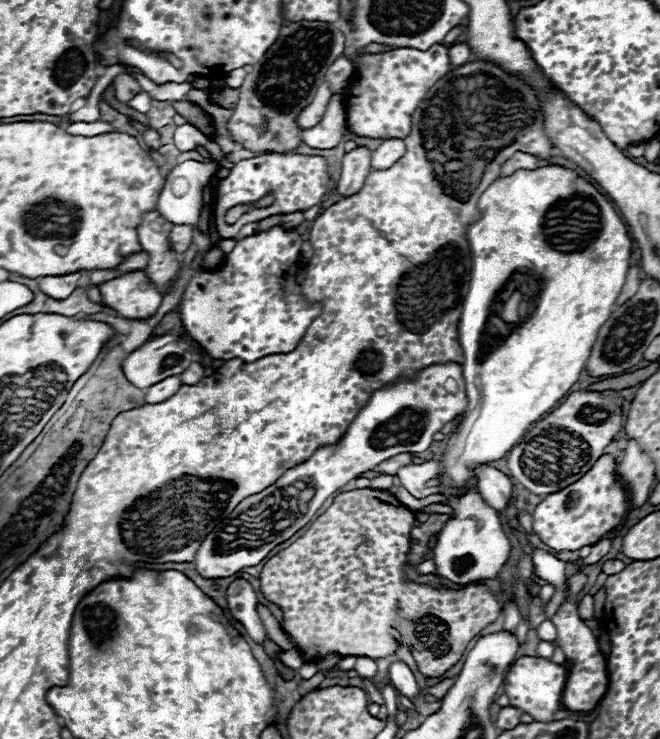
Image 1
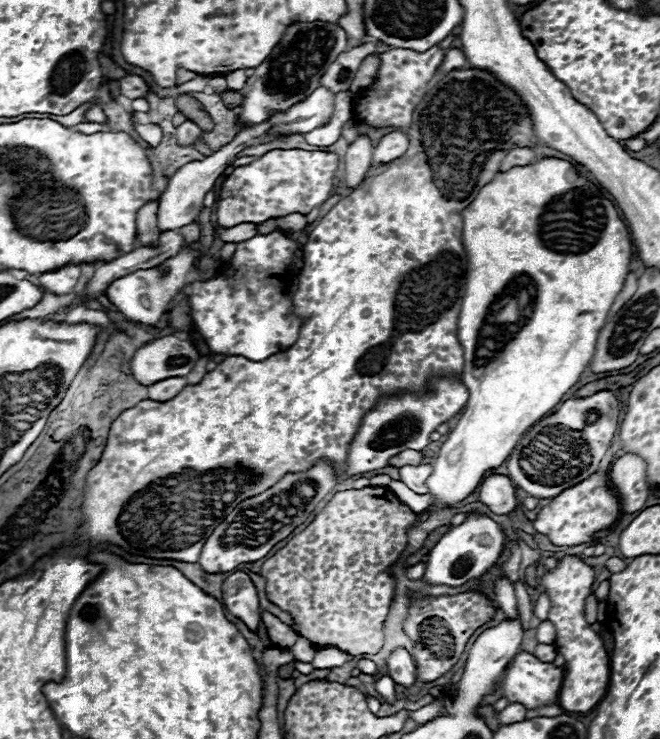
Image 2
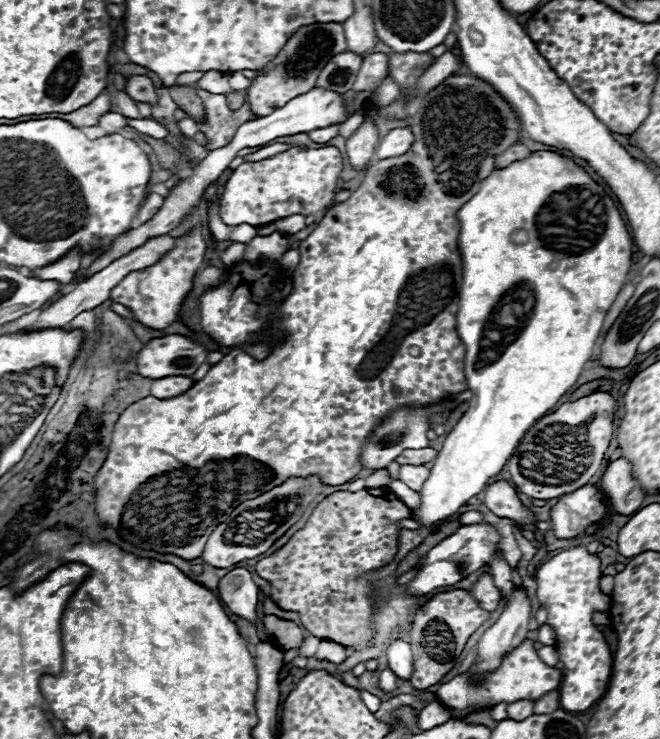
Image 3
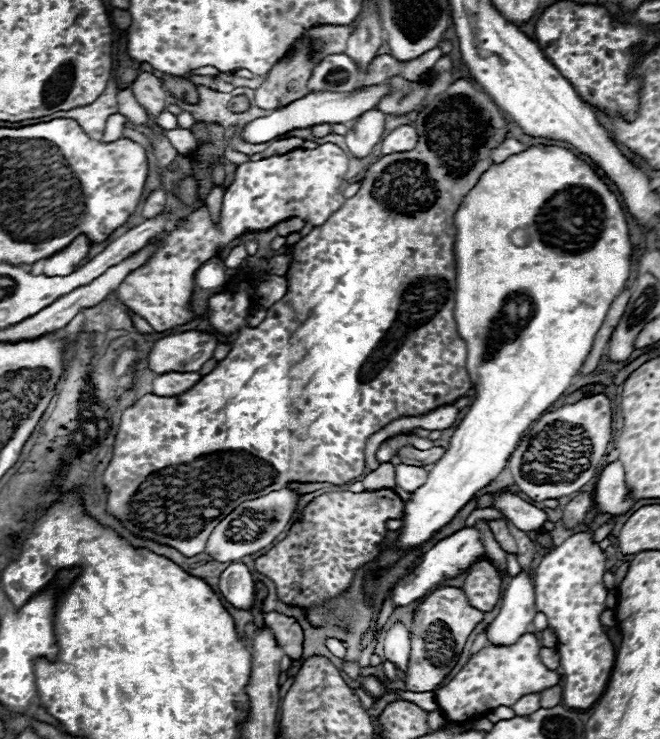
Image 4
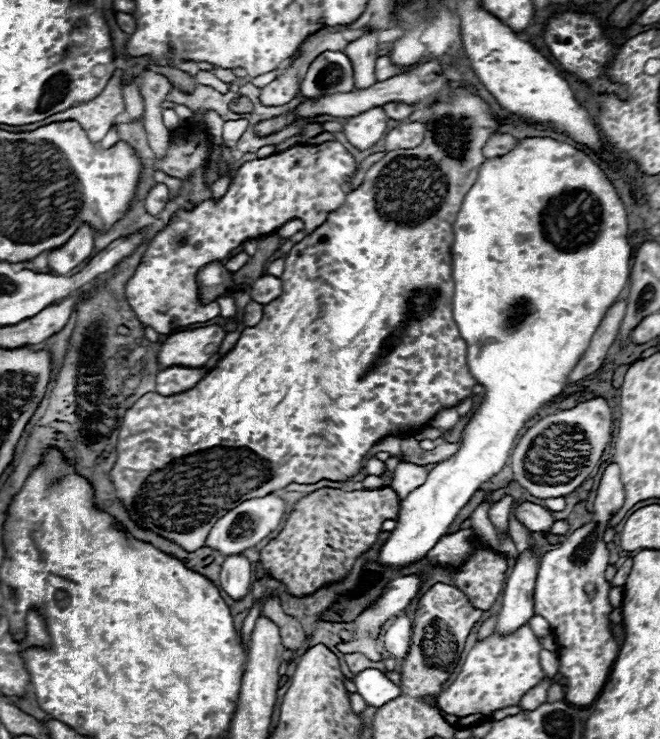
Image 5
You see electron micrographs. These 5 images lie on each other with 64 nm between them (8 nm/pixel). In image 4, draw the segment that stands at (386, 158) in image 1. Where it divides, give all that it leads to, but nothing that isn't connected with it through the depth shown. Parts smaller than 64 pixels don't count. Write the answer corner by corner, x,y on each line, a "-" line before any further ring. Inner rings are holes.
404,124
404,126
392,130
390,134
384,136
382,154
412,150
416,144
418,144
418,130
414,126
410,126
410,124

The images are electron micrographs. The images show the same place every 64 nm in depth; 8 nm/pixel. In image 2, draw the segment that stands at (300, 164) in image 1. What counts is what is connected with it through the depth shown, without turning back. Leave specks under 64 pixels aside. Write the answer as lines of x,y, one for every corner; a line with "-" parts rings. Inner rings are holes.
298,148
272,150
248,166
238,166
224,180
216,202
217,224
260,224
292,212
308,214
312,208
322,206
332,196
336,170
338,154
334,152
308,152

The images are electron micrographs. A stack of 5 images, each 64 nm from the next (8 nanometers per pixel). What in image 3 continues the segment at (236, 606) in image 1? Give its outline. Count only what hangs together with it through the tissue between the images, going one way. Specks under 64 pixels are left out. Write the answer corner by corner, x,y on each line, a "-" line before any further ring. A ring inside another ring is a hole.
232,568
226,576
222,576
218,584
218,592
222,602
238,616
256,620
256,604
258,604
258,588
252,582
252,576
246,568

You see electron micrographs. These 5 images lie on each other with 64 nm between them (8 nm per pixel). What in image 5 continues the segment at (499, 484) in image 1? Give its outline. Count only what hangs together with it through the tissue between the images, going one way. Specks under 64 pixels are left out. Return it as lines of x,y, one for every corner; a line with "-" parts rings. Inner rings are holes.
522,502
518,506
516,516
520,518
520,522
530,530
530,532
544,532
550,534
550,528
554,524
552,512
548,508
542,508
538,504
532,502

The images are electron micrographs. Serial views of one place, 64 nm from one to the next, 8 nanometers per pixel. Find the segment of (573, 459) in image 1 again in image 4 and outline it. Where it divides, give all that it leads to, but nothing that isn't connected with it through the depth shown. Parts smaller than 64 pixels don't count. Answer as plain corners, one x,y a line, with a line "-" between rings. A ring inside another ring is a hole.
596,394
590,398
582,398
576,404
562,406
554,412
544,414
536,424
526,432
526,436
518,442
518,448
512,452
508,460
508,468
514,476
514,482
520,486
524,494
532,500
548,500
548,498
562,498
578,492
592,476
600,472
600,460
606,454
608,442
612,440
612,408
610,400
604,394

